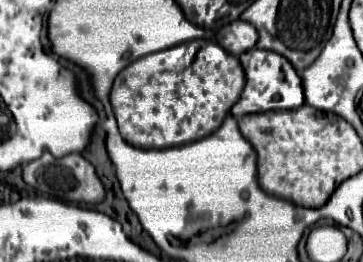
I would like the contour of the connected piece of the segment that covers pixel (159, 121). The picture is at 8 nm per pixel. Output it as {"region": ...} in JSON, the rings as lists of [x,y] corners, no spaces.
{"region":[[[192,40],[180,46],[168,48],[160,54],[144,56],[132,66],[126,66],[114,80],[110,92],[110,104],[118,120],[122,138],[136,148],[172,148],[200,140],[220,128],[224,116],[236,104],[242,94],[246,76],[236,56],[224,52],[216,42]]]}

